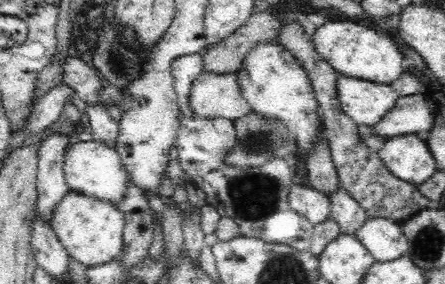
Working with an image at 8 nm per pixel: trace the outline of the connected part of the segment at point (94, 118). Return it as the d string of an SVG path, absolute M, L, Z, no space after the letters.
M88 103L85 112L89 118L89 129L92 138L99 143L104 143L110 148L115 148L119 135L119 122L112 119L108 108L100 103Z

